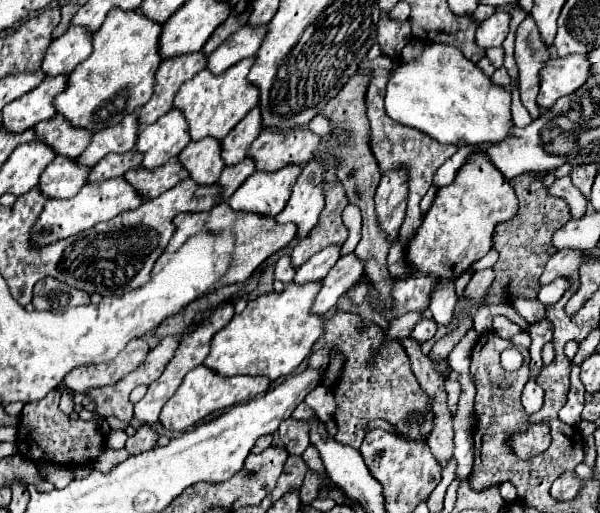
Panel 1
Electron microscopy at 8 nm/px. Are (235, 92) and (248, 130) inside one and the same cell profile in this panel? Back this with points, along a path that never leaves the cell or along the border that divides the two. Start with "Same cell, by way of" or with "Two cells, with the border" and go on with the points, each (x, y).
Two cells, with the border (222, 141), (241, 123), (250, 113), (250, 110), (259, 106)

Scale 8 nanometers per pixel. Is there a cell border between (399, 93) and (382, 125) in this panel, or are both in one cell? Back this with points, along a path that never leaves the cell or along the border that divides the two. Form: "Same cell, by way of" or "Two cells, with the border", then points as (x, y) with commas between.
Two cells, with the border (400, 60), (398, 68), (393, 69), (390, 77), (387, 79), (386, 114), (392, 120), (396, 120), (396, 122), (404, 126), (411, 126), (424, 132)

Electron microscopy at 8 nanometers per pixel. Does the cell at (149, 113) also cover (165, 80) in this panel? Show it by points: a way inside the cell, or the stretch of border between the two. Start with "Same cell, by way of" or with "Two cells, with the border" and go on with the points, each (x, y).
Same cell, by way of (160, 100)

